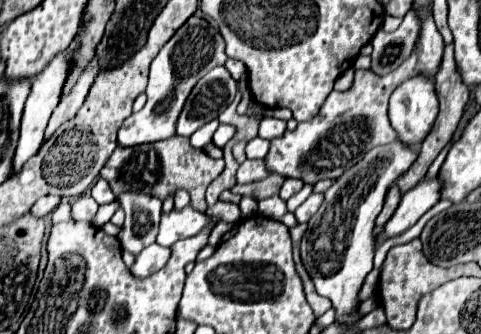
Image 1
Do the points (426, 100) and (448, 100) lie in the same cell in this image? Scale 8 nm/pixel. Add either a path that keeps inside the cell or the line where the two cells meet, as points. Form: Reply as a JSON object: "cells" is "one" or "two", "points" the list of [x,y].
{"cells":"two","points":[[417,149],[420,143],[427,137],[427,134],[433,129],[439,113],[439,101],[434,81]]}

